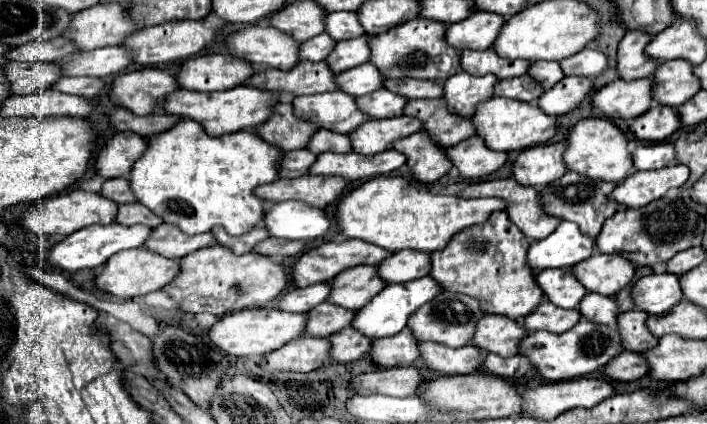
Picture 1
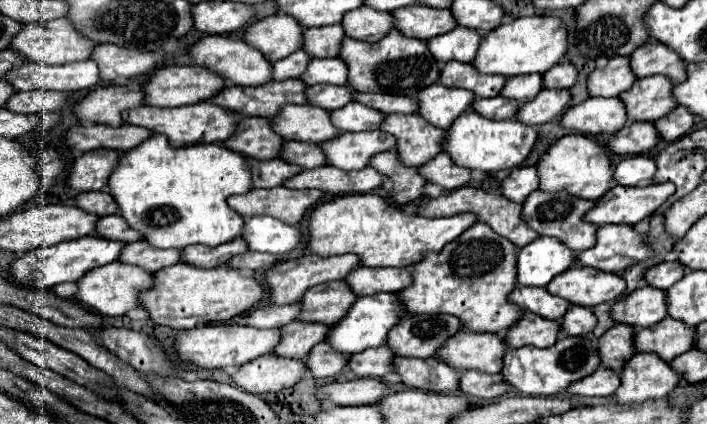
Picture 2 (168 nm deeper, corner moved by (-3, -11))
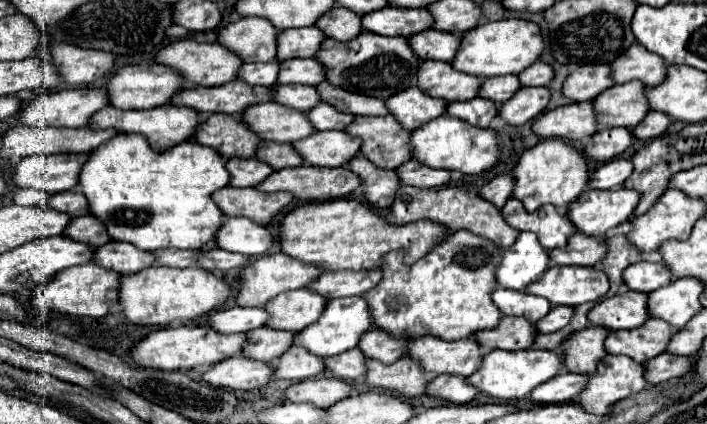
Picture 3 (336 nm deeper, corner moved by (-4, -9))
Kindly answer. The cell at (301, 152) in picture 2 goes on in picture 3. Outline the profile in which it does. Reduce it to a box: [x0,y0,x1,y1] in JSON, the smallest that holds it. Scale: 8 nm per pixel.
[256,142,304,170]

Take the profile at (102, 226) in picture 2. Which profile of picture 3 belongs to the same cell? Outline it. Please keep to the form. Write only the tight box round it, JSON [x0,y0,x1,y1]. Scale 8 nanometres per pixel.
[64,214,112,246]

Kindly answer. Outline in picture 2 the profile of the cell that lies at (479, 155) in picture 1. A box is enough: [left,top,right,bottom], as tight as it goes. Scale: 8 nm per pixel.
[419,152,471,190]

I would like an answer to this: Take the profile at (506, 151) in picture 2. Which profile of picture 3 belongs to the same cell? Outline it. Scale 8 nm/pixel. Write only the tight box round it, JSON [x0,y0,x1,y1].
[412,114,502,174]

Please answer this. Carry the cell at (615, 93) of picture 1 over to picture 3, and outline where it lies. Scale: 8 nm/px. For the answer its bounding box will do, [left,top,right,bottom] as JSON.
[532,100,598,140]

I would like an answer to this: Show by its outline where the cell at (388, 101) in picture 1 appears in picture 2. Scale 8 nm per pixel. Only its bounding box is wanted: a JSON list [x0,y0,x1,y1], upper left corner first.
[329,102,385,132]

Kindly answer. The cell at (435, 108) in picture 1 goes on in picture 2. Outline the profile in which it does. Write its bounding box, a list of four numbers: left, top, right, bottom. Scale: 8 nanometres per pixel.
[379,114,445,168]

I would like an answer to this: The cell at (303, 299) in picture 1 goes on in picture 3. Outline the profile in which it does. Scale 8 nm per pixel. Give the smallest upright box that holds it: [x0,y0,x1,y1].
[208,306,270,334]

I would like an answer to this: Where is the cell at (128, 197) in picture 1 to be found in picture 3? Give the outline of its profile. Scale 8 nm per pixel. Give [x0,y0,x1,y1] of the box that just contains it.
[42,190,90,216]

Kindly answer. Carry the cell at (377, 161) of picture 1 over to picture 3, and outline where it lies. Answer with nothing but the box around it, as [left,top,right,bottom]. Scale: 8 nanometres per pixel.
[260,166,360,200]

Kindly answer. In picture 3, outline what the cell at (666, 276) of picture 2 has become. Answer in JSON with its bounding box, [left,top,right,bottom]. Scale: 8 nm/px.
[624,262,672,294]

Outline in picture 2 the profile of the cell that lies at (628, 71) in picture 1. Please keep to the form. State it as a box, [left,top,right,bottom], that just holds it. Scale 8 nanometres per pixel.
[587,56,635,96]

